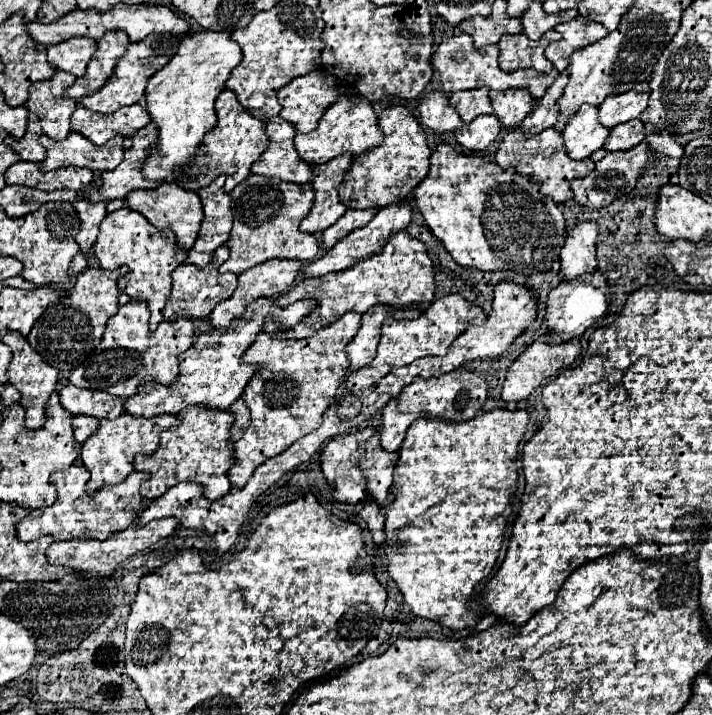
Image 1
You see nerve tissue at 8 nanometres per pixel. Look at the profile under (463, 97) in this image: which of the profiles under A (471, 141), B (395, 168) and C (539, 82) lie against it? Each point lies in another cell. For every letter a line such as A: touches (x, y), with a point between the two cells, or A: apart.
A: touches (478, 116)
B: apart
C: touches (469, 89)

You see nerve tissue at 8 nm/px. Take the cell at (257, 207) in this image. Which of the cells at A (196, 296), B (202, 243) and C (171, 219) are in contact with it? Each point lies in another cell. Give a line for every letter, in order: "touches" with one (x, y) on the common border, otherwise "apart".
A: touches (227, 271)
B: touches (232, 218)
C: apart

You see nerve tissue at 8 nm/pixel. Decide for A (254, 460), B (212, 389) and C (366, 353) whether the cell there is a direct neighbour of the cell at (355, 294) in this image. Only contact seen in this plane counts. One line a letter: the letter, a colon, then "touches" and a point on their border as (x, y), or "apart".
A: touches (315, 331)
B: touches (287, 307)
C: touches (392, 306)

